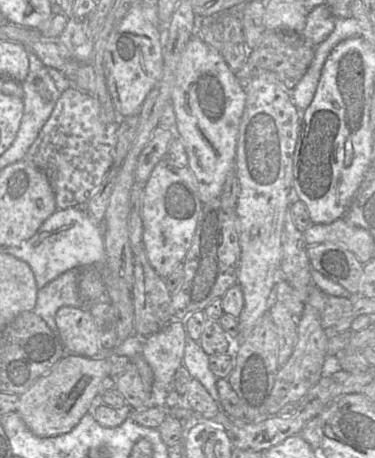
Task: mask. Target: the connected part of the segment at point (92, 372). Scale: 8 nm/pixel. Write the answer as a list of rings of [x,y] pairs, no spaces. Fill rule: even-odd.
[[[66,352],[55,366],[19,395],[16,412],[27,428],[38,437],[53,437],[70,432],[88,413],[100,382],[110,373],[108,359],[93,360]]]

